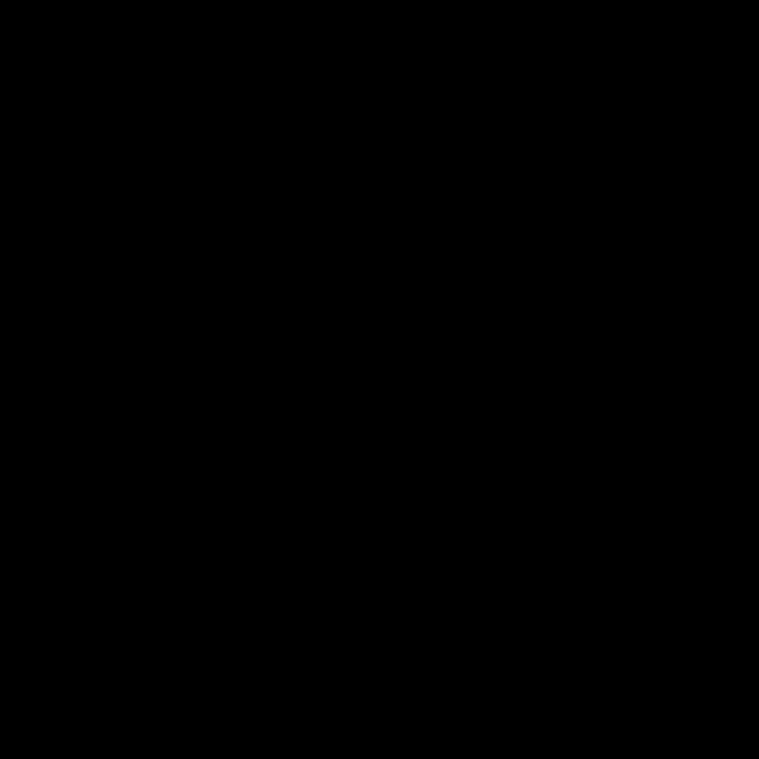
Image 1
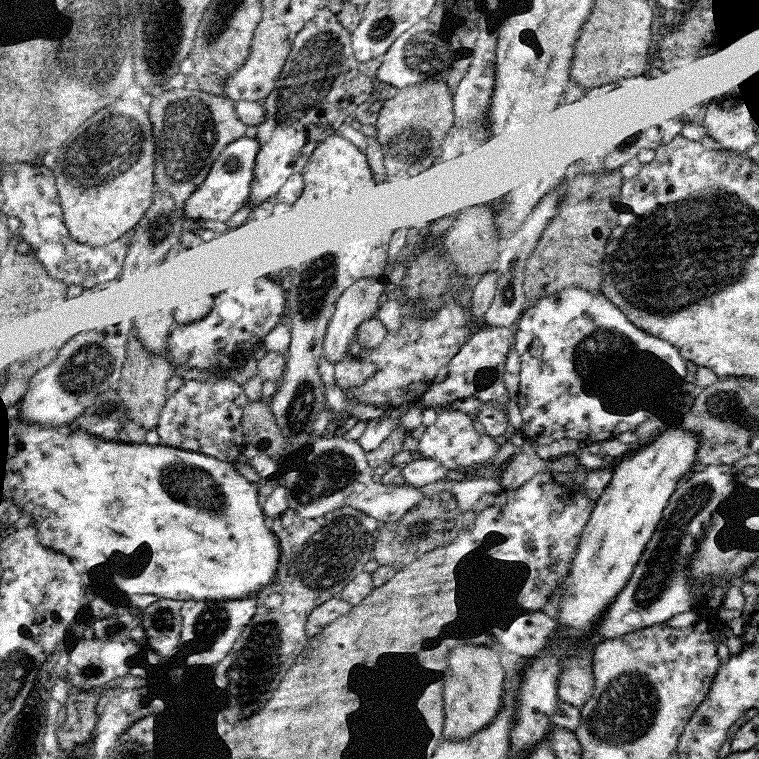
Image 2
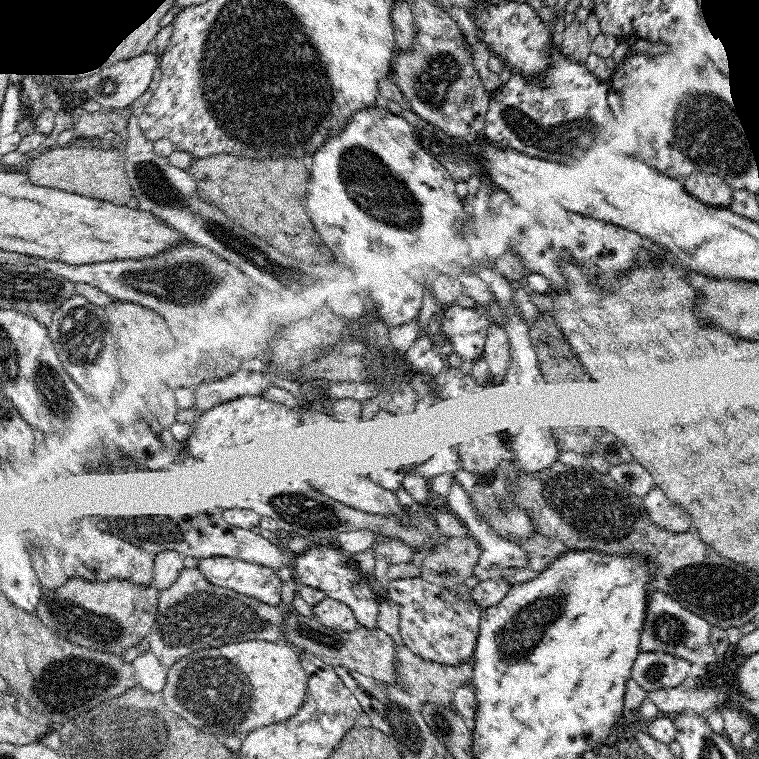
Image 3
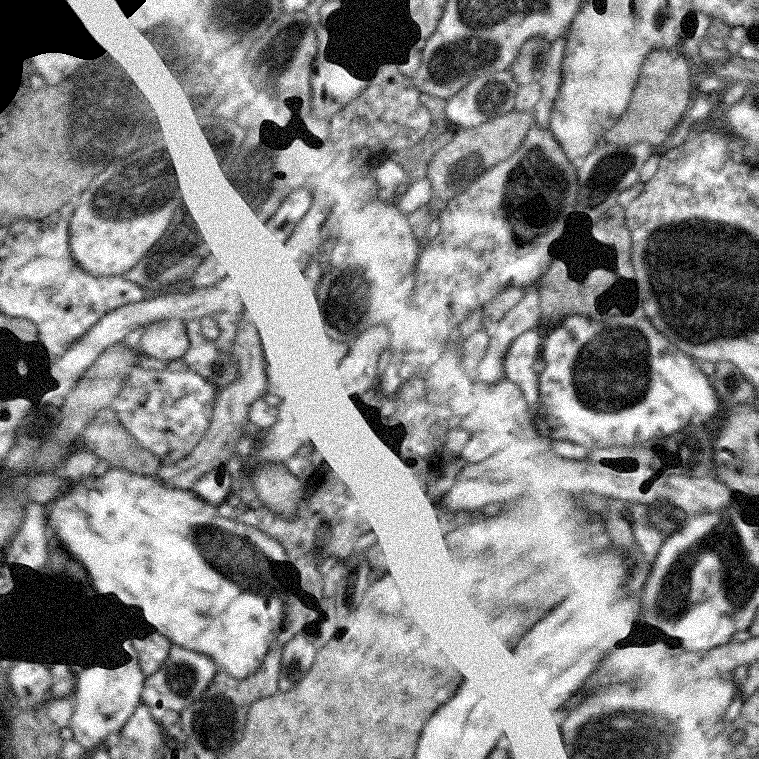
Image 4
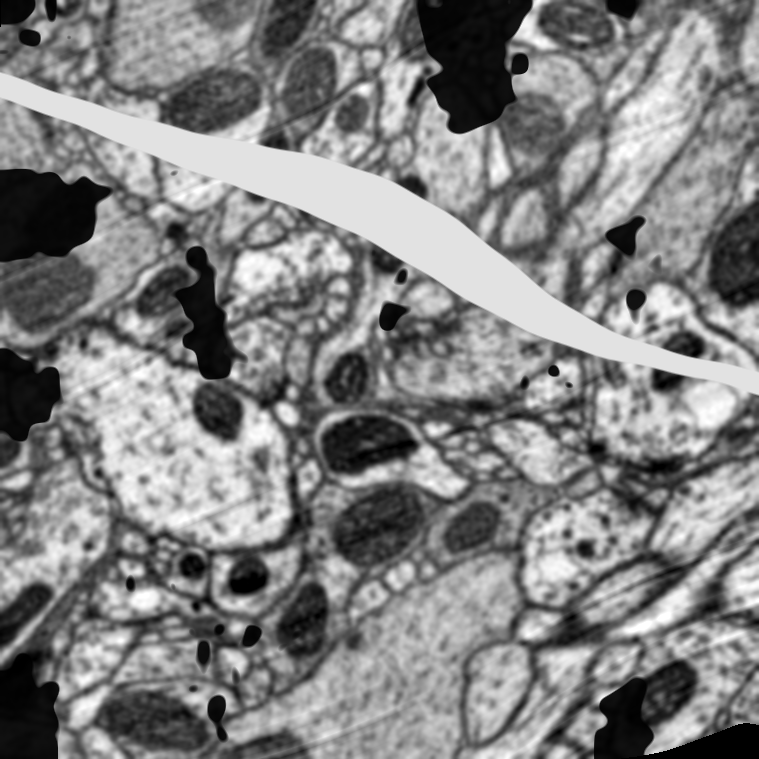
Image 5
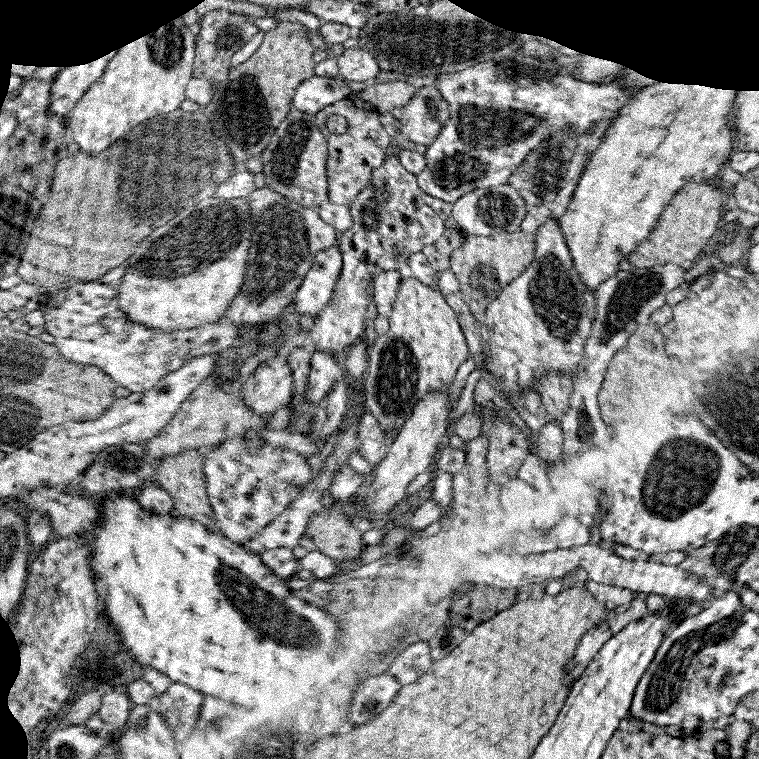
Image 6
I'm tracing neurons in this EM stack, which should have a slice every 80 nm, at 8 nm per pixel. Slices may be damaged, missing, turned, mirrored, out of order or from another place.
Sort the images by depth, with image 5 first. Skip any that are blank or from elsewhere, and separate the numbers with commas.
5, 2, 3, 6, 4

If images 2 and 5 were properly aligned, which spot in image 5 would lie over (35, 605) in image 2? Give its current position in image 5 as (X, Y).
(68, 532)

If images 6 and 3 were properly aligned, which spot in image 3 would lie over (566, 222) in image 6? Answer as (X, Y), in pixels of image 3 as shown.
(82, 260)

